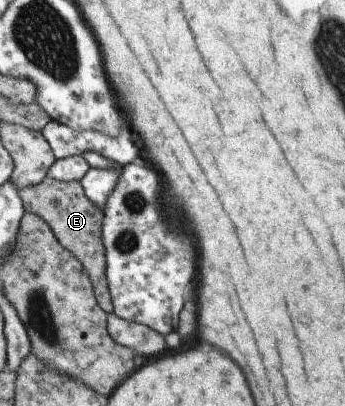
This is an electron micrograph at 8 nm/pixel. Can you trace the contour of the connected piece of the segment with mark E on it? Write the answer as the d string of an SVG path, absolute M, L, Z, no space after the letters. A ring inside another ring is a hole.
M45 176L43 182L21 188L18 196L28 214L40 217L52 231L55 239L82 265L91 282L98 306L106 313L112 312L112 303L105 277L105 249L100 240L102 213L86 197L81 184L59 181Z

